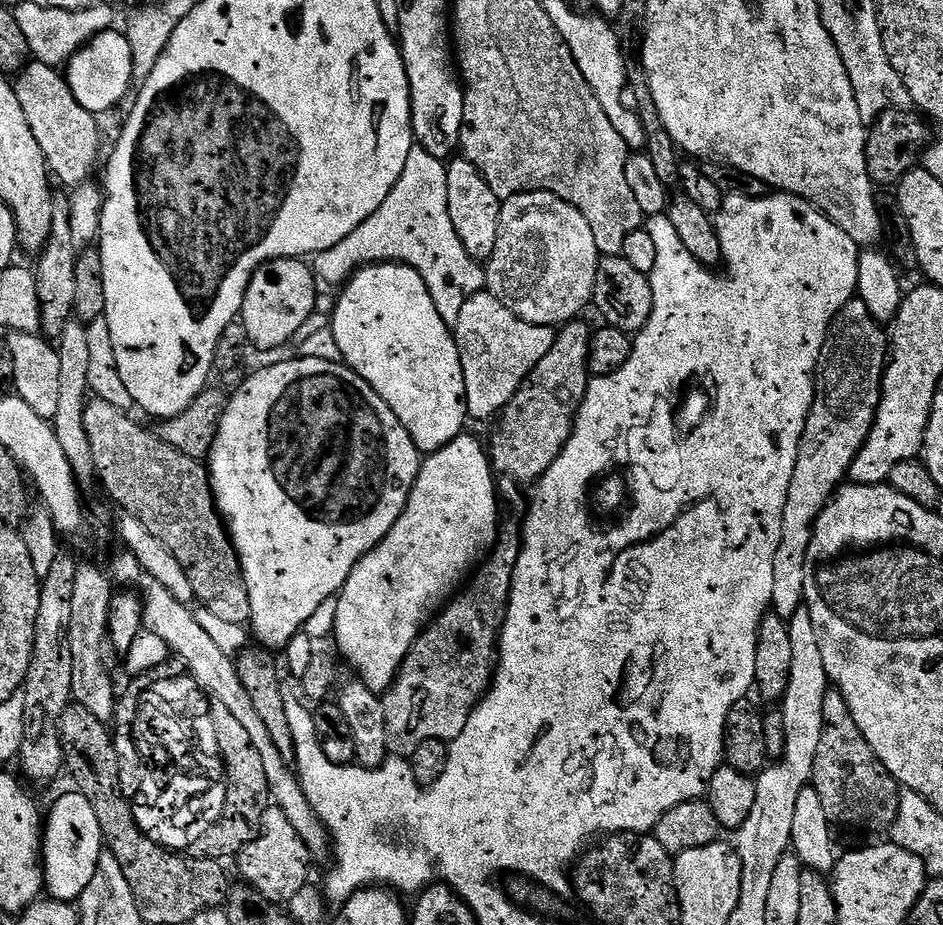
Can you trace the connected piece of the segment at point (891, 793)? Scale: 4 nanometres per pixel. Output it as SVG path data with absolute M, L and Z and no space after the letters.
M838 690L828 691L826 702L822 702L822 738L818 741L818 754L814 754L810 784L818 790L818 799L833 826L849 824L880 832L891 829L896 821L901 785L882 766L878 754L870 750L870 742L858 730L858 722L854 722L854 714L850 714L850 706L846 706L846 698Z

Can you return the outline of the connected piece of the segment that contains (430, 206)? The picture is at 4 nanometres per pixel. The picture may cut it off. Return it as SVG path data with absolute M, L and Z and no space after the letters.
M413 146L410 156L406 158L406 168L402 170L402 178L390 190L386 202L366 218L342 242L330 246L330 250L322 250L311 257L310 267L317 279L328 284L343 286L351 280L355 272L369 264L405 264L418 274L422 274L422 282L430 290L430 298L434 298L434 306L438 306L438 314L442 314L442 322L454 326L458 322L458 314L462 314L462 306L479 292L485 291L486 272L481 261L473 258L462 246L462 238L458 238L458 230L454 230L454 222L450 222L450 210L448 209L448 191L446 190L446 178L448 170L445 161L434 158L425 148Z

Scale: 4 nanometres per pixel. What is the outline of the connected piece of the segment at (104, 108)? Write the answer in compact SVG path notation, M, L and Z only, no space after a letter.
M109 30L89 40L70 57L66 65L66 79L74 98L78 98L78 106L93 114L108 112L115 104L122 103L128 92L128 83L134 80L130 42L123 31L116 31Z

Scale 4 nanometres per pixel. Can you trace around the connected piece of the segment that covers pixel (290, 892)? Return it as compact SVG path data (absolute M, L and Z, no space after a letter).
M269 806L264 812L258 838L254 838L250 846L240 851L238 863L240 872L244 875L241 876L243 883L256 888L258 894L262 894L269 905L284 906L294 898L298 890L302 890L304 884L309 883L308 867L314 864L314 860L306 842L302 842L298 830L290 826L290 818L286 818L286 814L282 814L280 808Z

